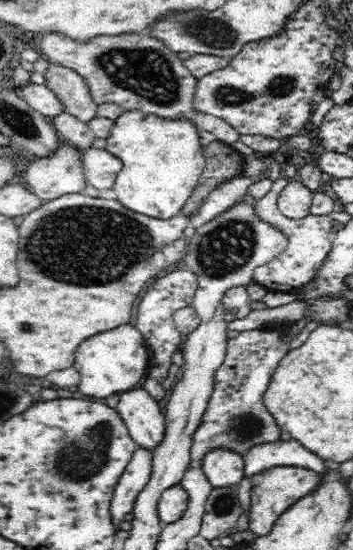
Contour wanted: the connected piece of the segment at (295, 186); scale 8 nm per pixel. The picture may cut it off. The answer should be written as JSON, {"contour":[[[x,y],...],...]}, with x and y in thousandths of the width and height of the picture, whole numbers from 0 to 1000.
{"contour":[[[822,325],[785,360],[785,378],[822,398],[856,398],[881,389],[887,351],[847,327]]]}

